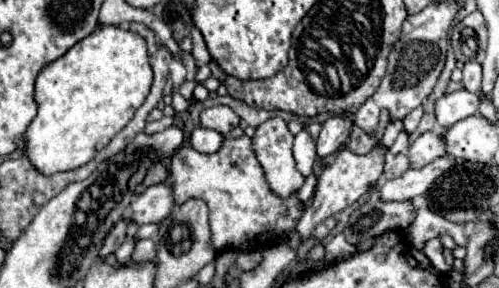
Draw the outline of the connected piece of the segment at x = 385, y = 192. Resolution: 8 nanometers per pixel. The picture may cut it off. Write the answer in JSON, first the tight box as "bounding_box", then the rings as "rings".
{"bounding_box":[369,157,453,201],"rings":[[[443,157],[423,169],[407,169],[399,179],[385,181],[383,185],[375,183],[369,189],[377,191],[377,197],[381,201],[409,201],[417,195],[423,195],[431,187],[431,183],[439,175],[443,175],[451,165],[453,161],[449,157]]]}

